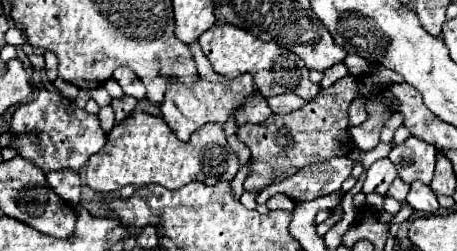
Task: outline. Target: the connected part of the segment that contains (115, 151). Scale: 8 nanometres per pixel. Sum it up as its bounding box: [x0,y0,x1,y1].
[85,112,239,194]

